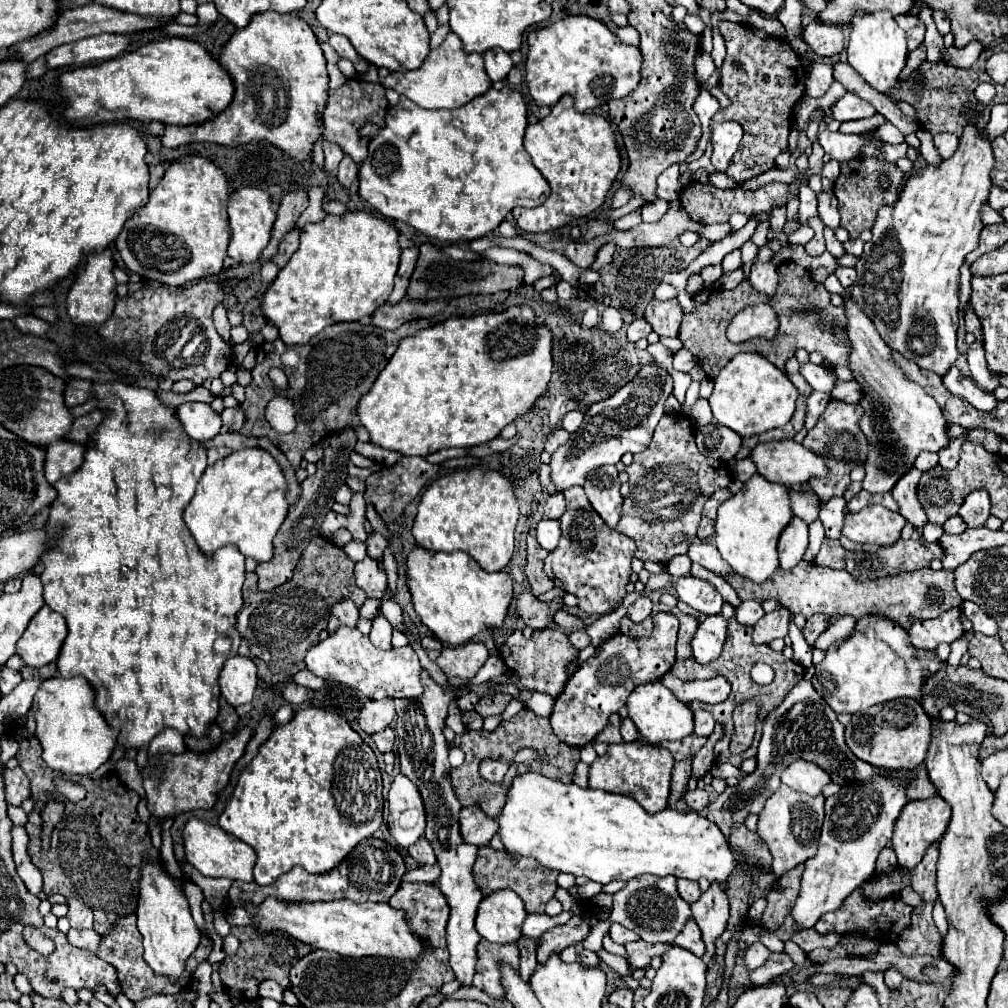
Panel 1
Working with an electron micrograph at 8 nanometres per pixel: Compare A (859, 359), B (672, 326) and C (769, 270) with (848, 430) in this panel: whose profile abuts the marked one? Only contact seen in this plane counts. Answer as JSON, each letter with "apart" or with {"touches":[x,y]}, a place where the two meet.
{"A":{"touches":[863,433]},"B":"apart","C":"apart"}

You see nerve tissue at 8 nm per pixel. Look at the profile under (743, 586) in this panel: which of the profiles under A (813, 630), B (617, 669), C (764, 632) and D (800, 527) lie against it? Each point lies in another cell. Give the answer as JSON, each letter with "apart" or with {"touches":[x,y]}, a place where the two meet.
{"A":{"touches":[817,614]},"B":"apart","C":{"touches":[788,608]},"D":{"touches":[793,566]}}

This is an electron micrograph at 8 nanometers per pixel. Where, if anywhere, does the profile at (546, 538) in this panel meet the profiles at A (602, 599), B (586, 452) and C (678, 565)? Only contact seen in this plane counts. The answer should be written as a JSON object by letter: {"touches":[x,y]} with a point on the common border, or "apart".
{"A":{"touches":[559,538]},"B":"apart","C":"apart"}

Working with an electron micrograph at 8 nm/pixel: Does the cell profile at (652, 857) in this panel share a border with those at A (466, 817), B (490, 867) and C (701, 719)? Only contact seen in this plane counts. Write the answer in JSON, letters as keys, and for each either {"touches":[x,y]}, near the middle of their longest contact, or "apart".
{"A":{"touches":[497,824]},"B":{"touches":[533,859]},"C":"apart"}

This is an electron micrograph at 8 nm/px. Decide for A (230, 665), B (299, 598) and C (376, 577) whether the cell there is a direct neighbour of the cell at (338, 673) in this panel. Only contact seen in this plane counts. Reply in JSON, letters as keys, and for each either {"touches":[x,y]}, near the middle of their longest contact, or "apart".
{"A":"apart","B":{"touches":[306,653]},"C":"apart"}

